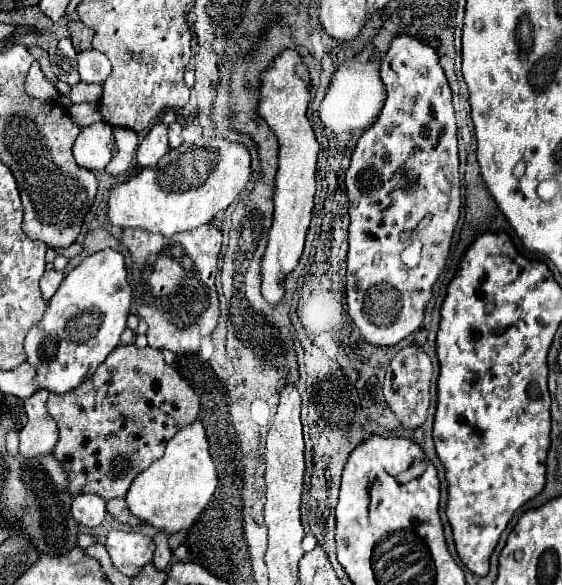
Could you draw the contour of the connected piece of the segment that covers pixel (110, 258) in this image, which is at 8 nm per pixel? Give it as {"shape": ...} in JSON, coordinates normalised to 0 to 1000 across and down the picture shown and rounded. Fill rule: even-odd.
{"shape":[[[189,424],[149,441],[110,479],[103,499],[85,516],[78,544],[53,561],[43,588],[50,622],[68,632],[68,663],[100,674],[139,663],[214,588],[214,571],[224,561],[235,520],[235,492],[224,472],[221,434]]]}

